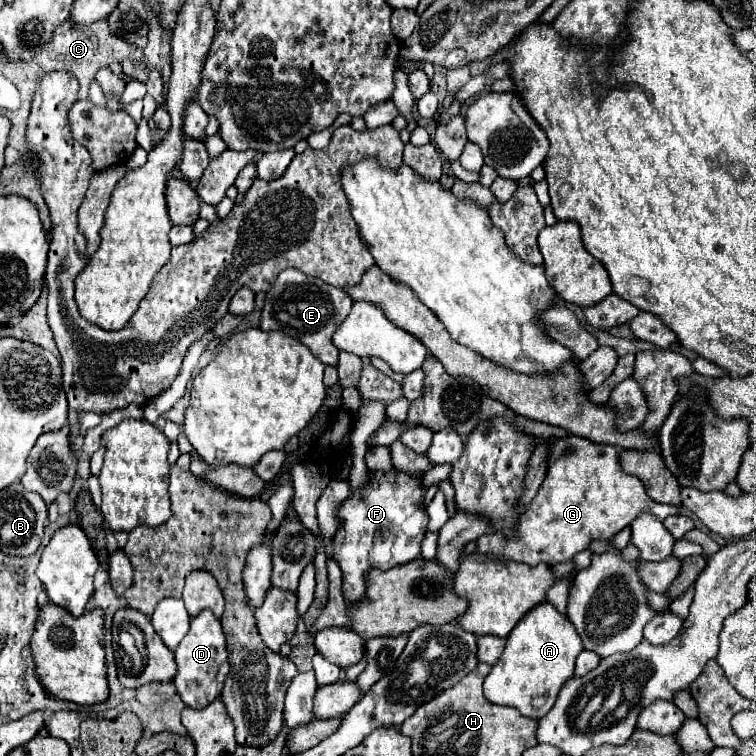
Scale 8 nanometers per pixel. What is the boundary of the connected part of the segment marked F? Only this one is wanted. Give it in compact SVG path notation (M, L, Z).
M399 469L385 471L379 485L363 497L359 491L351 491L343 501L343 507L339 507L339 531L333 535L331 559L337 561L343 571L343 597L349 605L365 597L367 573L371 569L391 569L419 557L429 523L423 501L423 475L407 475Z

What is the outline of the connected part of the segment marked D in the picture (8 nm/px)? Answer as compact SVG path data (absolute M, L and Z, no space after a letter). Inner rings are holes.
M203 609L191 621L189 633L183 637L183 641L179 643L179 647L175 651L175 661L179 667L179 673L173 679L173 683L187 707L203 709L215 697L221 695L223 683L229 673L229 661L227 661L227 647L225 647L225 635L221 629L221 621L213 615L211 609Z

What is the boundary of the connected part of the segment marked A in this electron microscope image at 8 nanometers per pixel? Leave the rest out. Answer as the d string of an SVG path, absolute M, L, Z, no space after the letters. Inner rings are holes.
M541 603L529 611L507 637L503 655L485 677L483 693L491 703L511 705L525 717L541 719L553 707L563 683L571 679L575 659L581 651L583 643L573 623L563 617L551 603Z

